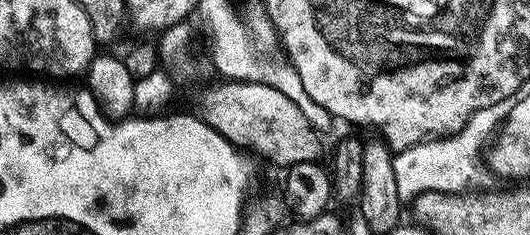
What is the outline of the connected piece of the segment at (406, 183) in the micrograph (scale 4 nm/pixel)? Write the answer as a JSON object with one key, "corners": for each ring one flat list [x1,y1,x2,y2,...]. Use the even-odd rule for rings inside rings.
{"corners":[[514,98,497,101,489,109,477,109,473,117,457,133,438,139,427,139,398,152,393,161,393,177,397,177,397,193,404,201,413,201,423,192,440,191,452,195,454,191,465,191,472,186,475,174,481,167,481,156,489,140,498,132,501,124,513,113],[488,138,488,139,487,139],[484,146,484,147,483,147],[480,154,480,155,479,155]]}

